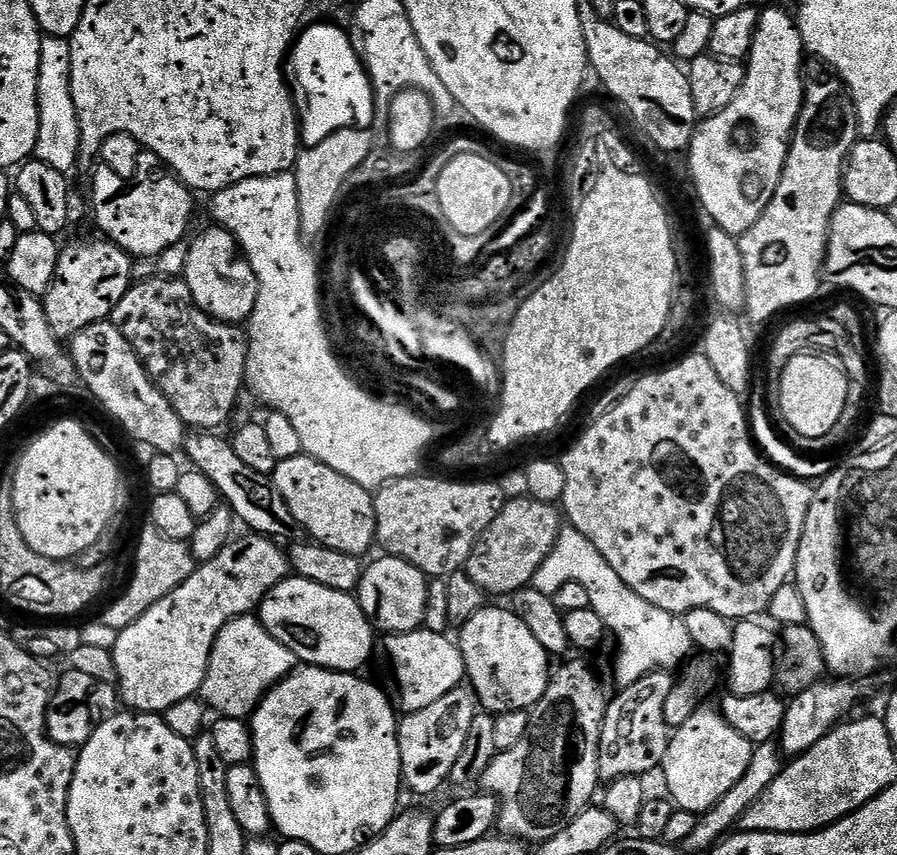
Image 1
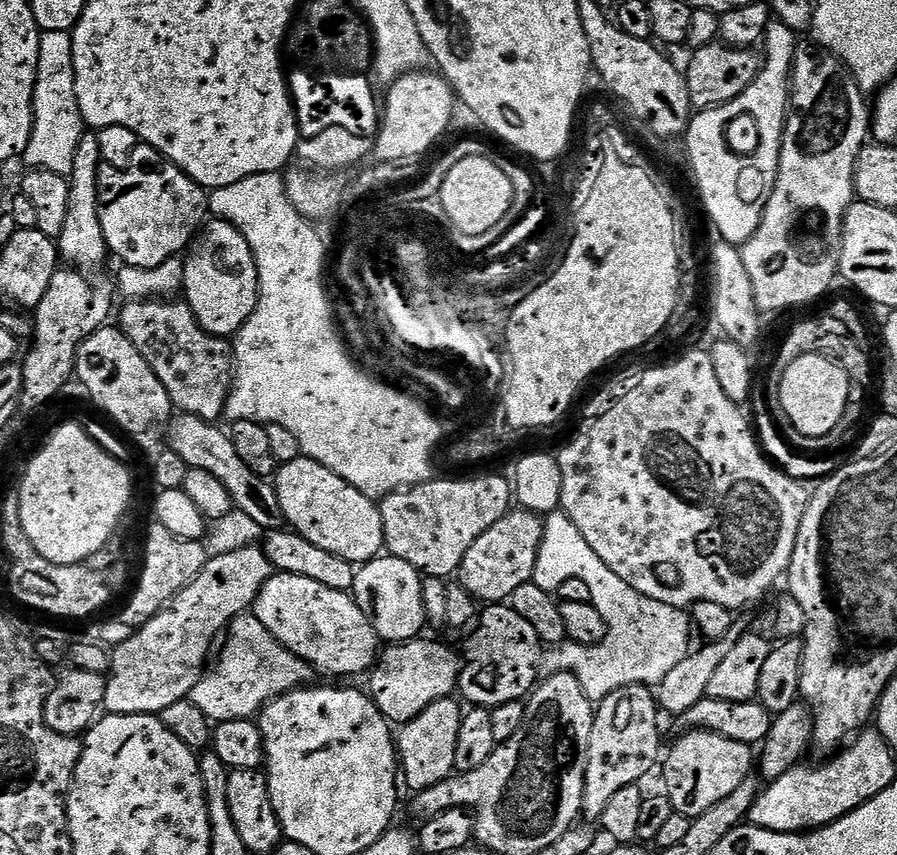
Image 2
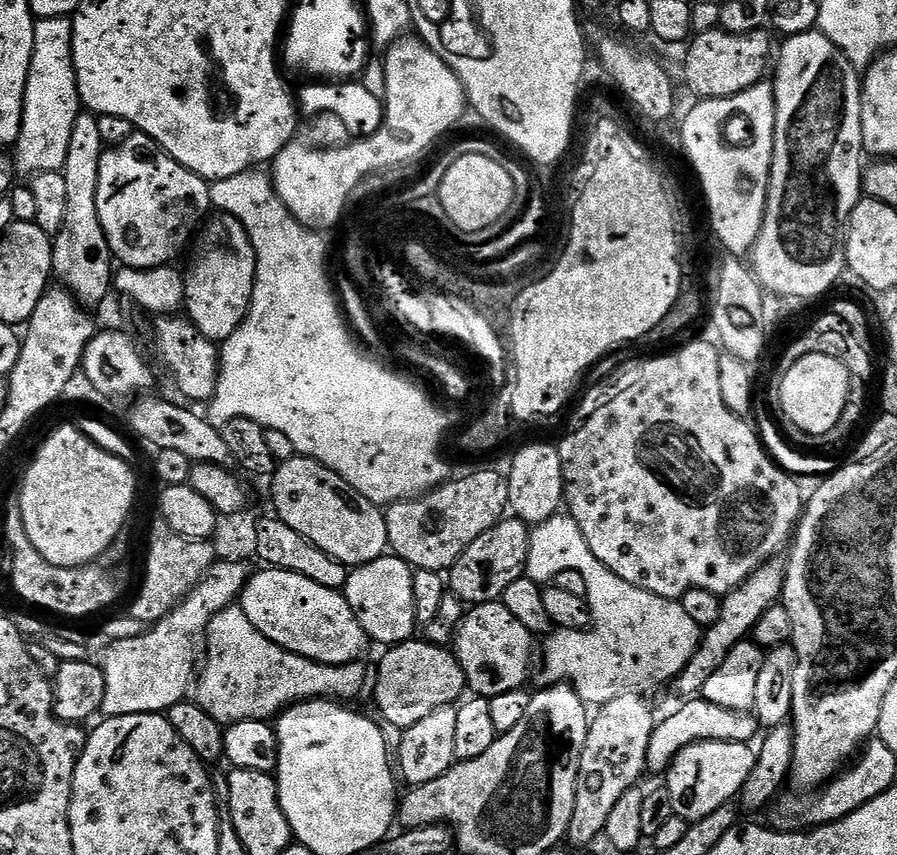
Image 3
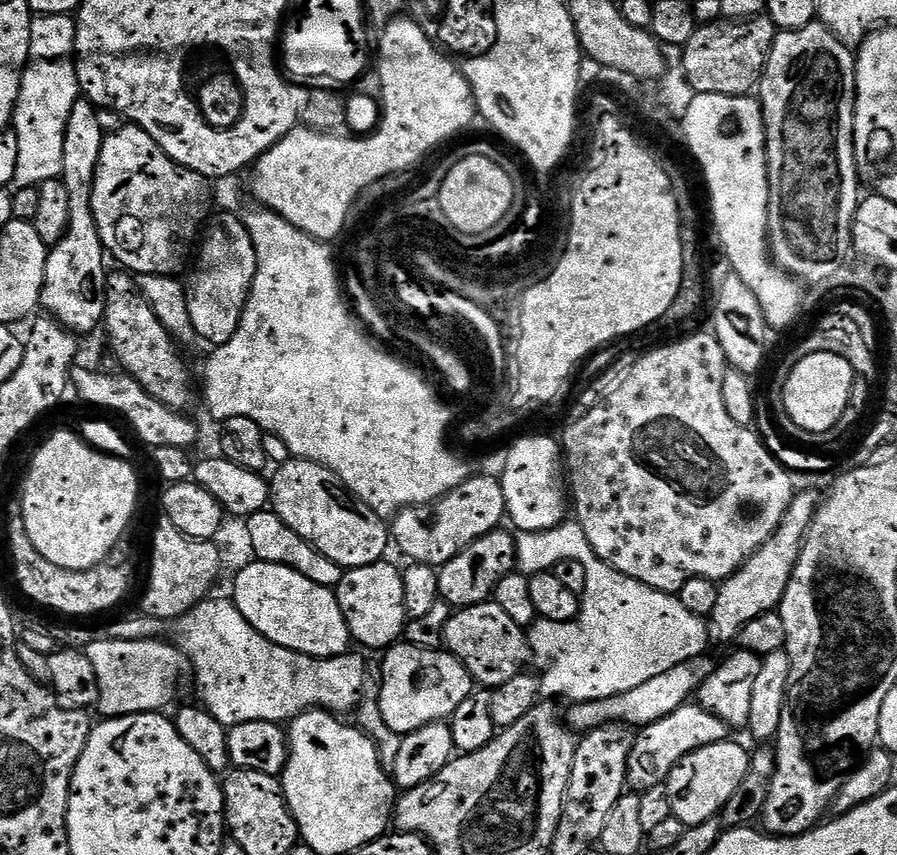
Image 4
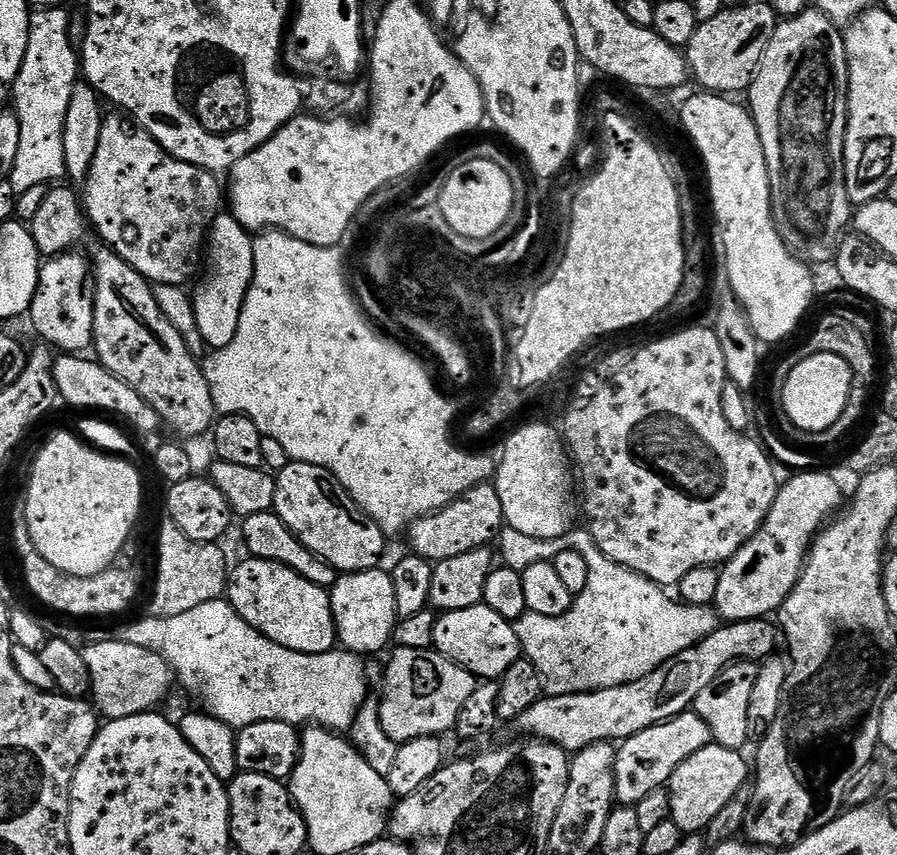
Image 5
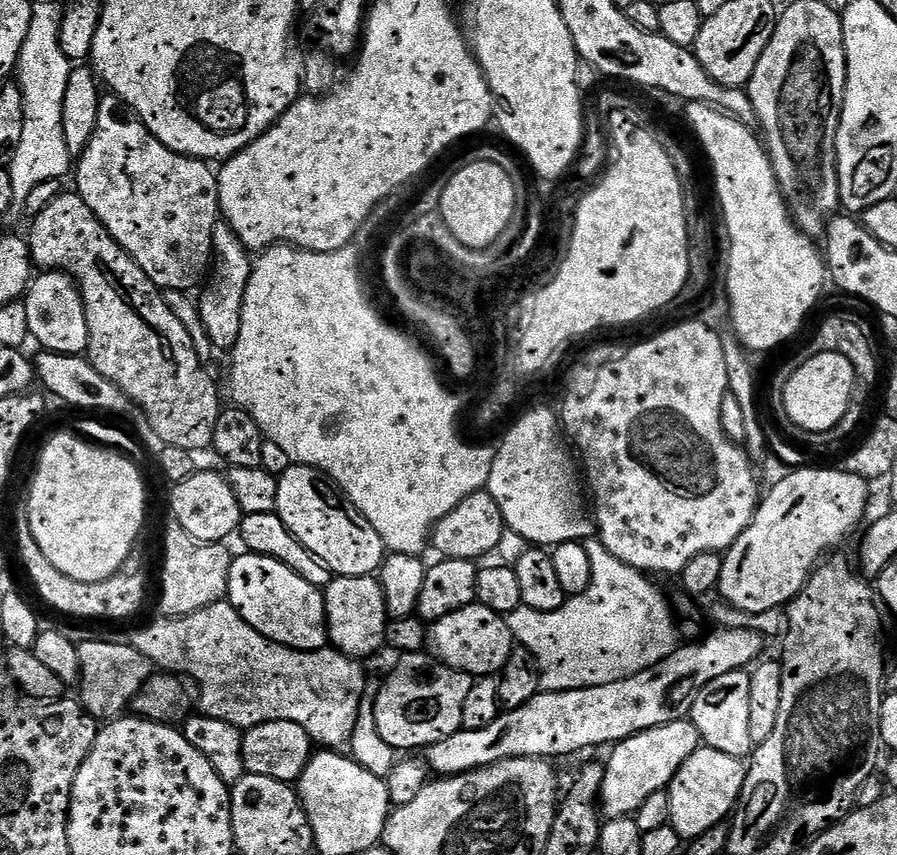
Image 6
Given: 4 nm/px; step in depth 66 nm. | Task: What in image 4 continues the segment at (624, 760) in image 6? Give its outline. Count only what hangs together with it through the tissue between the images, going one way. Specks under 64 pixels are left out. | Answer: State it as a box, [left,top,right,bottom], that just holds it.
[628,702,730,793]

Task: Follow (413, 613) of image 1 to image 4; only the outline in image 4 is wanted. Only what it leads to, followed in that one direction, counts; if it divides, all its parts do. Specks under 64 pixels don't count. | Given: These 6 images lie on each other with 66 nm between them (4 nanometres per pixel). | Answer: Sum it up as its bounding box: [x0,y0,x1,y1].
[334,563,408,650]

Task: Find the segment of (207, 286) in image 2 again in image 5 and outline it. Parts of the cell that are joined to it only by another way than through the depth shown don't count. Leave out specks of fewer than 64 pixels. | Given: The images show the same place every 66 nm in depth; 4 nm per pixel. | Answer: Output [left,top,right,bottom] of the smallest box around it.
[193,212,253,350]

